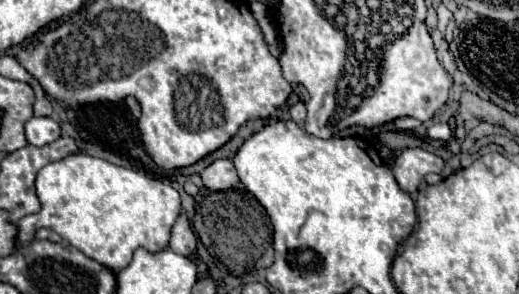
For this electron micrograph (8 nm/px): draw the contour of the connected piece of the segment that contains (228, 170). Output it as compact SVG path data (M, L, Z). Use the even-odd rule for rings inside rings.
M218 159L210 167L206 167L202 173L202 183L212 191L226 191L240 185L240 179L236 175L236 167L230 159Z

